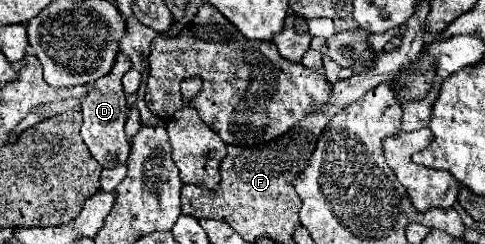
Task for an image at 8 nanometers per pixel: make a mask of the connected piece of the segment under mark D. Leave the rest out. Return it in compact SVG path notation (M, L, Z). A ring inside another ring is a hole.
M118 53L112 71L94 83L94 87L90 89L90 93L86 95L86 99L82 103L82 115L84 115L82 139L88 145L92 157L104 169L114 169L118 165L124 165L130 155L130 137L124 133L128 103L126 103L126 95L124 95L124 87L122 87L122 75L130 67L132 67L132 63L128 61L128 57L124 53Z

